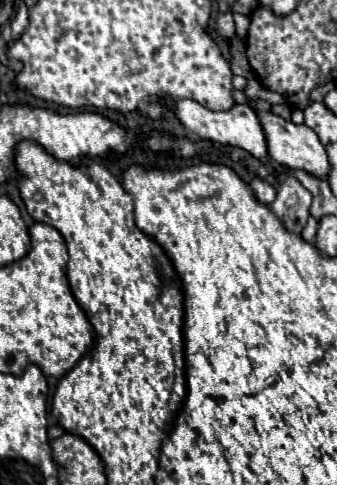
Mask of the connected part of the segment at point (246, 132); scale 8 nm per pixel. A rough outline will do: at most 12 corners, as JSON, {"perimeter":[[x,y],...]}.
{"perimeter":[[176,104],[178,120],[200,138],[270,160],[264,128],[248,104],[212,112]]}

